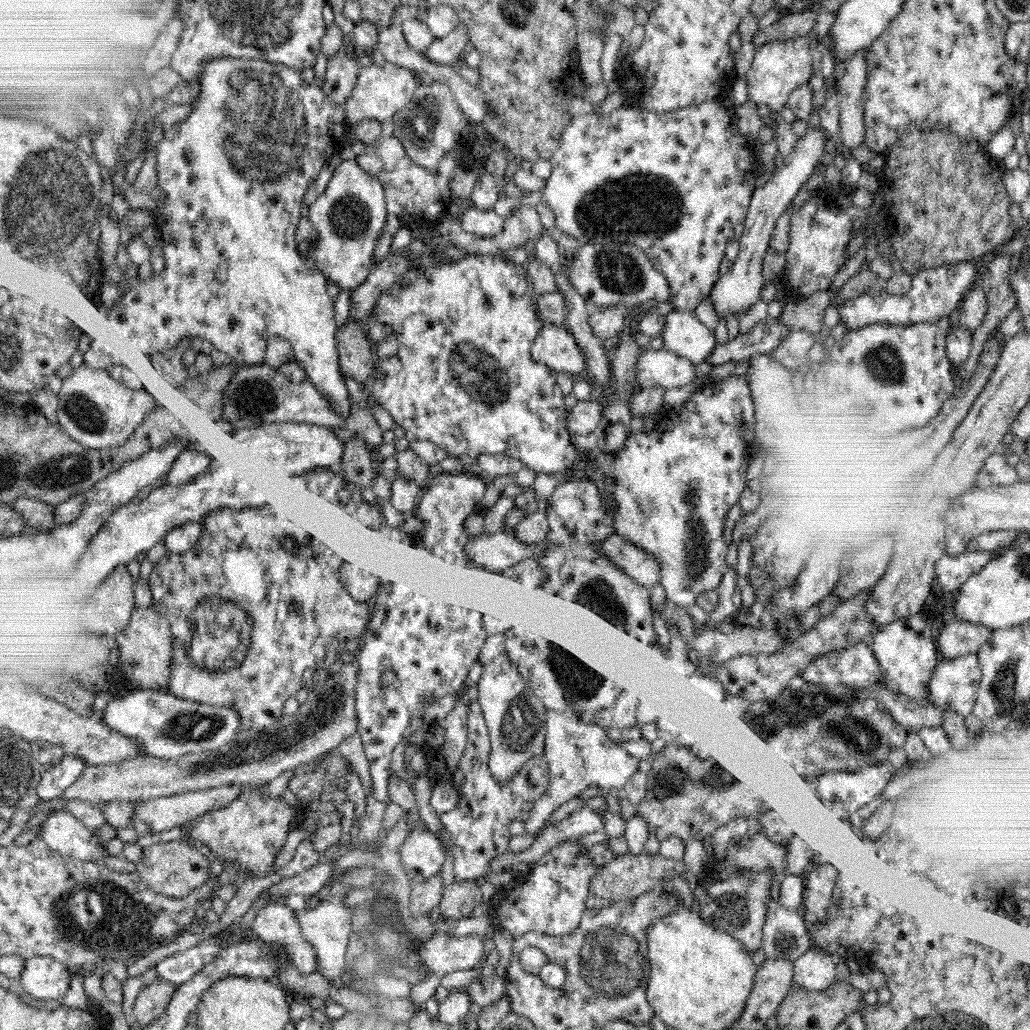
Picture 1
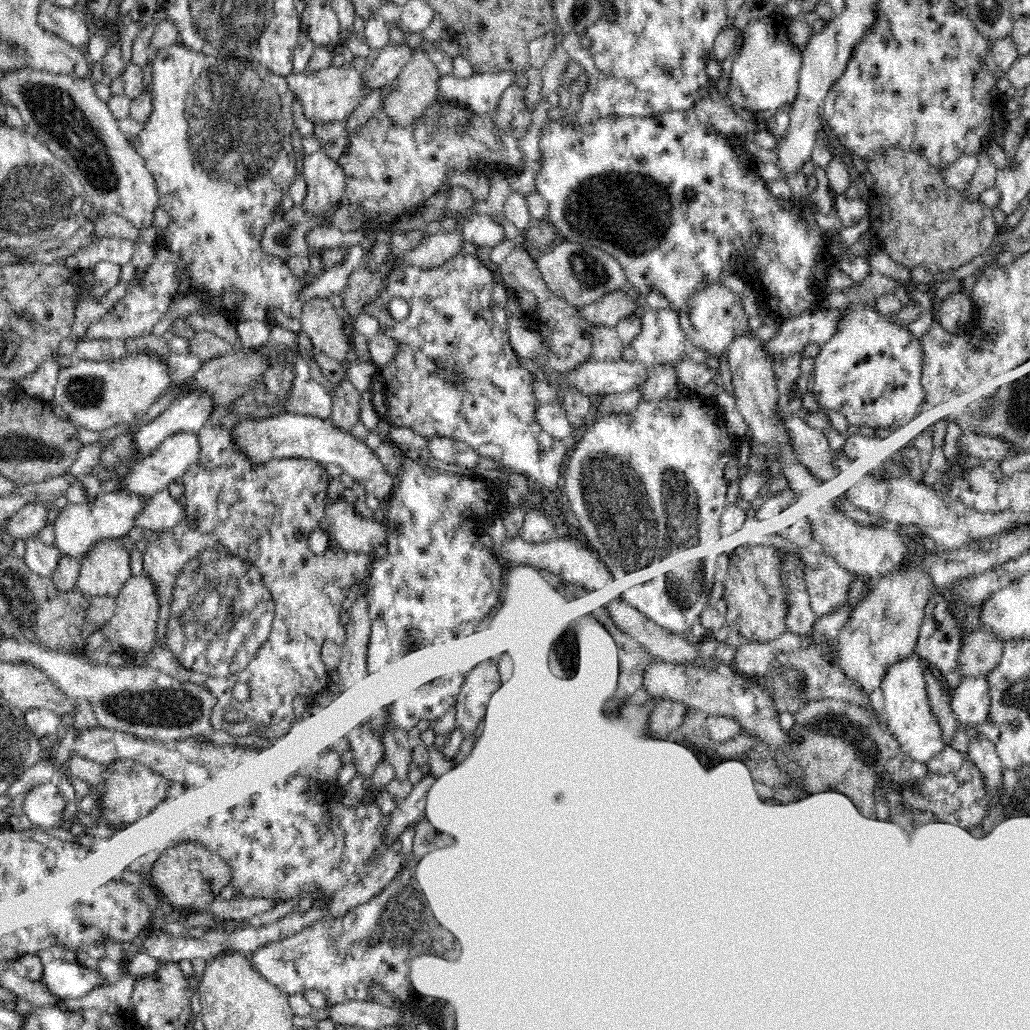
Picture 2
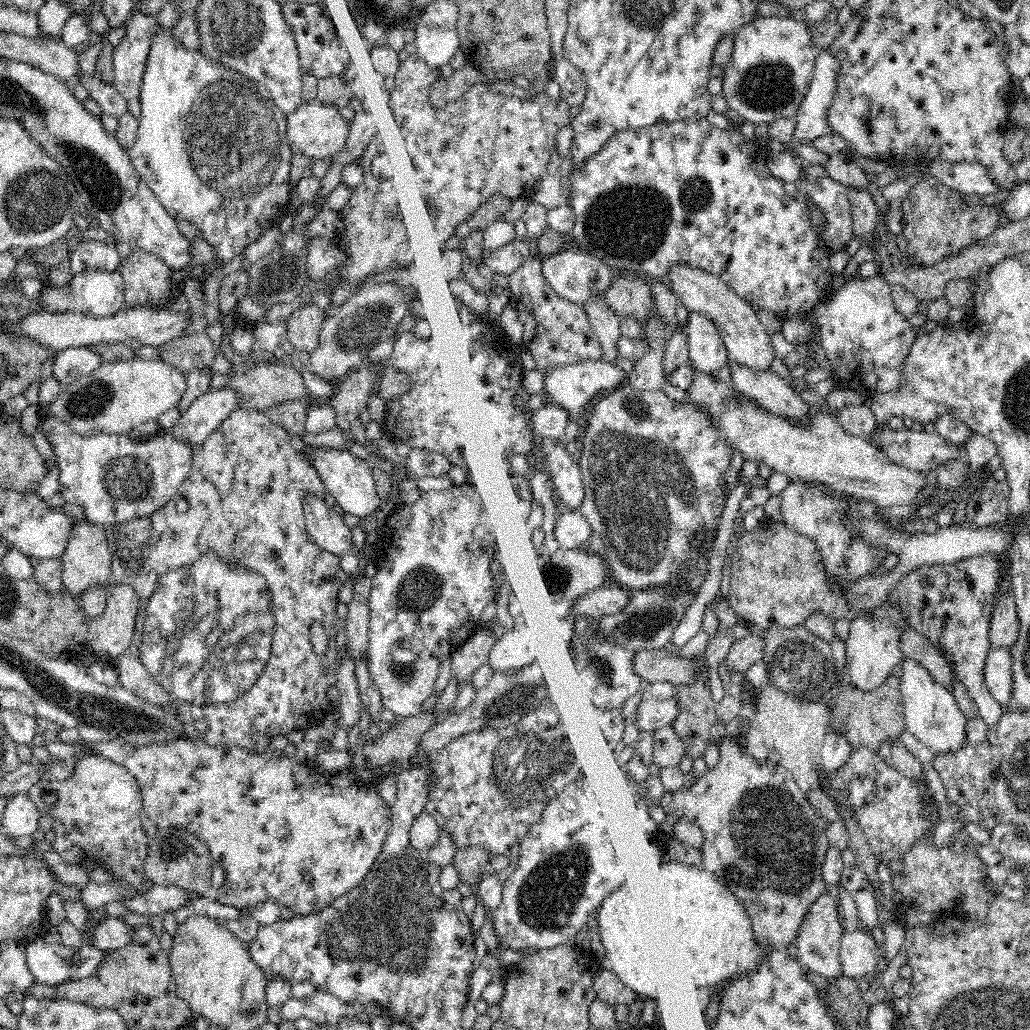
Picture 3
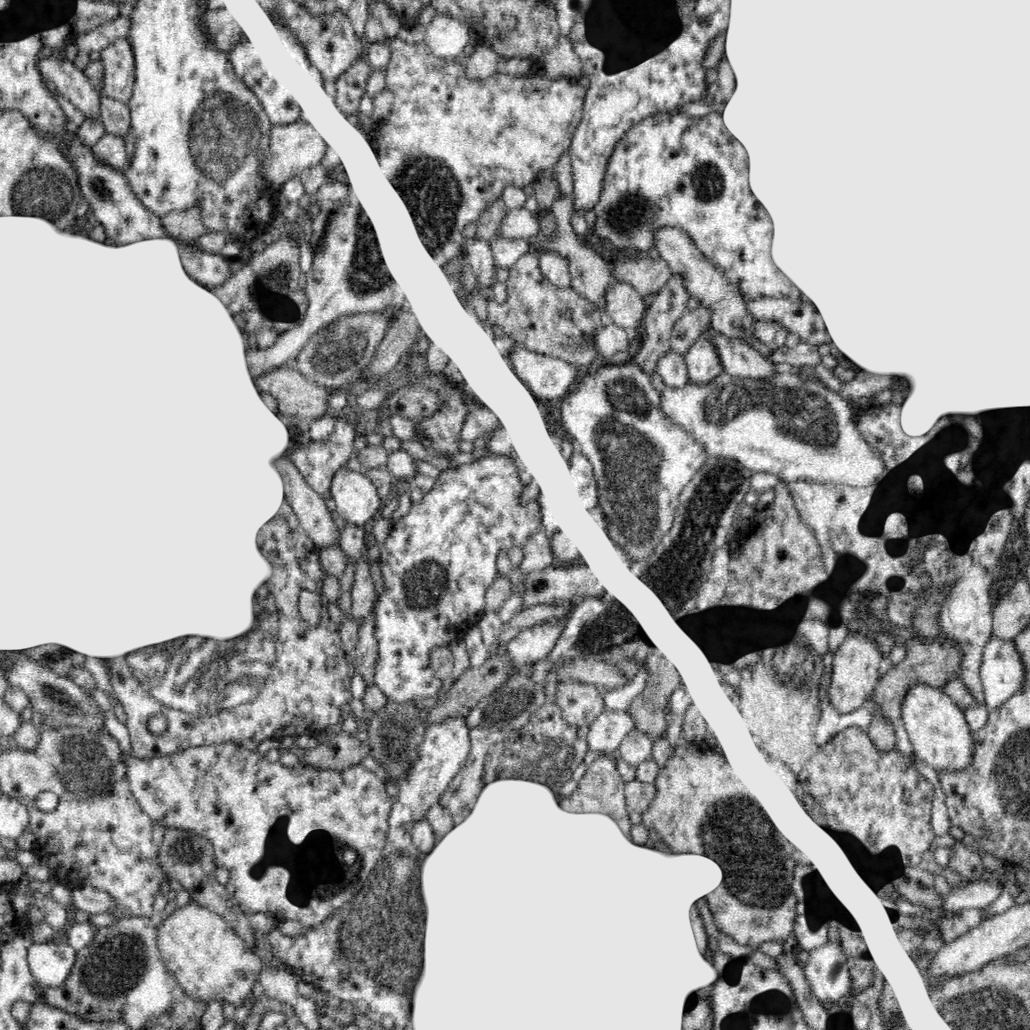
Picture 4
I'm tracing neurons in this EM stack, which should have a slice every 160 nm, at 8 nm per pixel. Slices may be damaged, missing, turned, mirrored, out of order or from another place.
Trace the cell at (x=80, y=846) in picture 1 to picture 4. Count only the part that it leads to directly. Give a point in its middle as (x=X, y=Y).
(x=9, y=819)

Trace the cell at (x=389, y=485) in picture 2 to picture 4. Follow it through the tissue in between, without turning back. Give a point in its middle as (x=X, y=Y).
(x=357, y=498)

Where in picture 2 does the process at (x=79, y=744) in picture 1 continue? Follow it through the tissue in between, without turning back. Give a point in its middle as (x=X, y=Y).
(x=24, y=688)

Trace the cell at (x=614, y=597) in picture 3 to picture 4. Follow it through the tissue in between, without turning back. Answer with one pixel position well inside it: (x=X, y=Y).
(x=530, y=616)

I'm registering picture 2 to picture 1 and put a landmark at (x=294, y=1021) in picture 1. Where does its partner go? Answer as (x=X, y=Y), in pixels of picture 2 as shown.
(x=304, y=1029)

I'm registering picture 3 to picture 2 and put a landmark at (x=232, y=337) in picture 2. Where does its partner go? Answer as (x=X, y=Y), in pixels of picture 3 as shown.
(x=226, y=360)

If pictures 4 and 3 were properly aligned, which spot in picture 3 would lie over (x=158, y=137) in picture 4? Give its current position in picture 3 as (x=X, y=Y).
(x=161, y=132)

